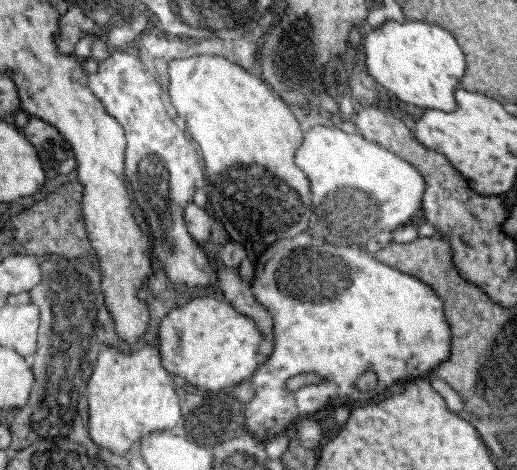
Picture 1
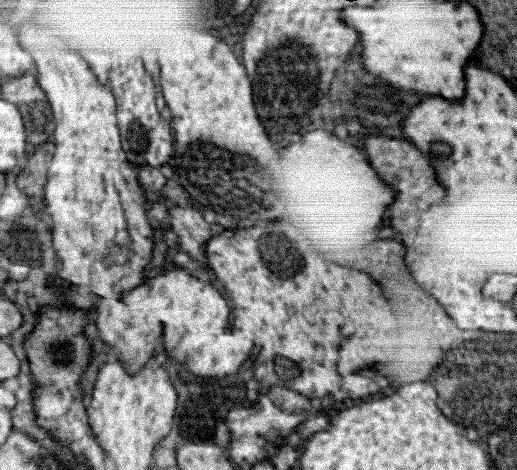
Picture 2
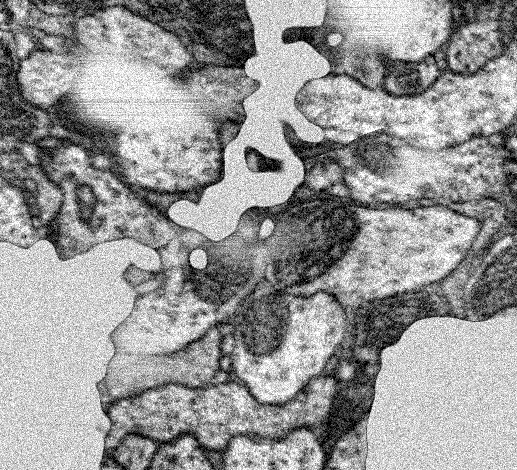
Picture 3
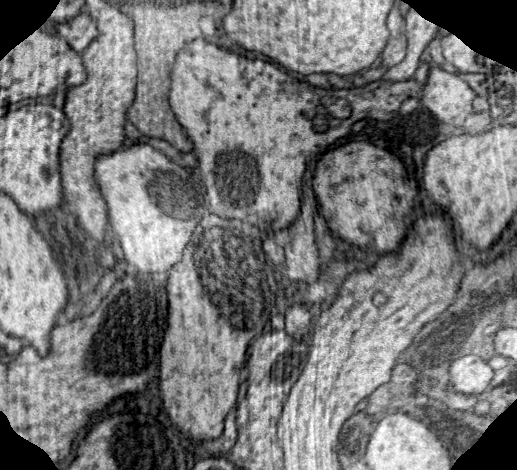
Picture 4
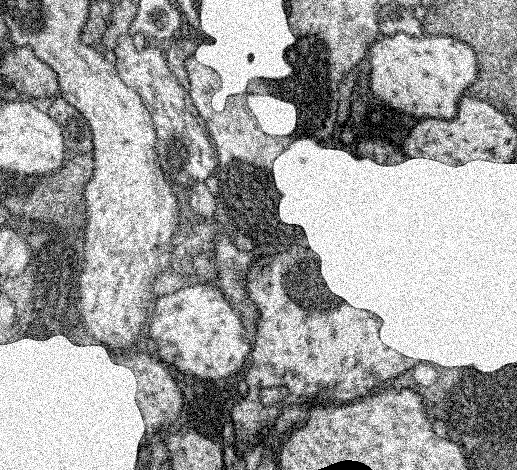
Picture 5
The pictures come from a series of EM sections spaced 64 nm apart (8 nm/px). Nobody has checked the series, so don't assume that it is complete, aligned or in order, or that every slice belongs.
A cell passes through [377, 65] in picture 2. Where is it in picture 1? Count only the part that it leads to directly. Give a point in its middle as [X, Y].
[415, 66]

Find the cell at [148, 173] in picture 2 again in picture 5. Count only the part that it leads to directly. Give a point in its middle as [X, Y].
[202, 200]

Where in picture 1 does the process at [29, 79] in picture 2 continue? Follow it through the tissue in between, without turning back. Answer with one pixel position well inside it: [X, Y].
[54, 152]

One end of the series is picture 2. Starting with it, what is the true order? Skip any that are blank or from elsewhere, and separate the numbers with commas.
2, 4, 5, 3, 1

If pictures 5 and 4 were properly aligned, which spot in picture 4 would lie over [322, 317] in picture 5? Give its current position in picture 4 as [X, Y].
[250, 142]

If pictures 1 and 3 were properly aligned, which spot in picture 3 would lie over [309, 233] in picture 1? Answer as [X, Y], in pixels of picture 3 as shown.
[259, 281]

